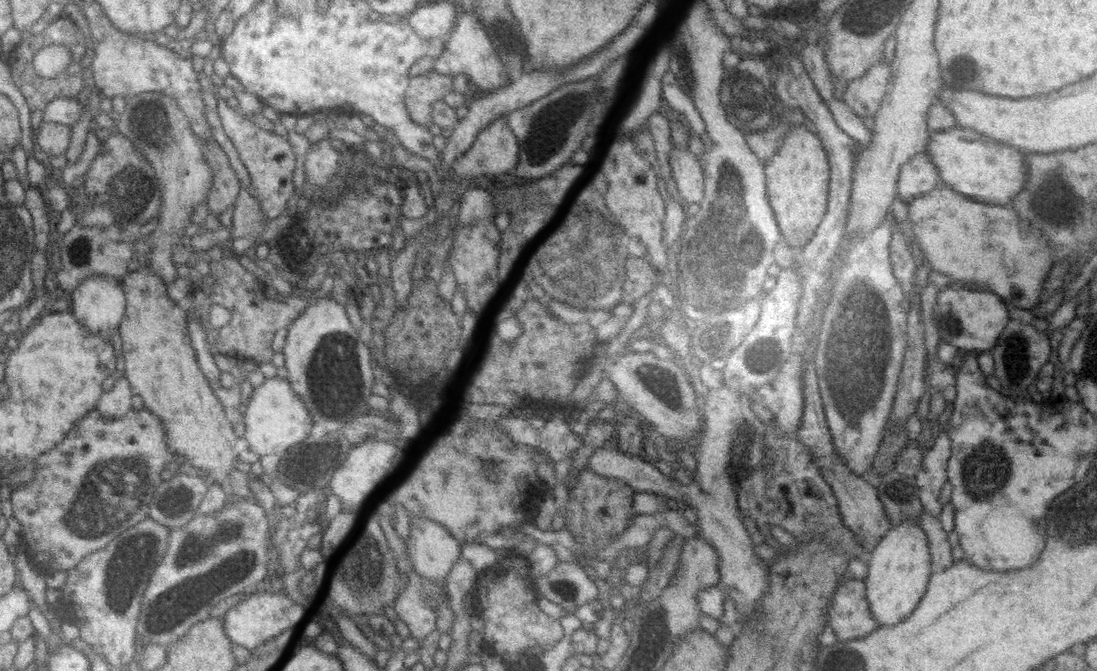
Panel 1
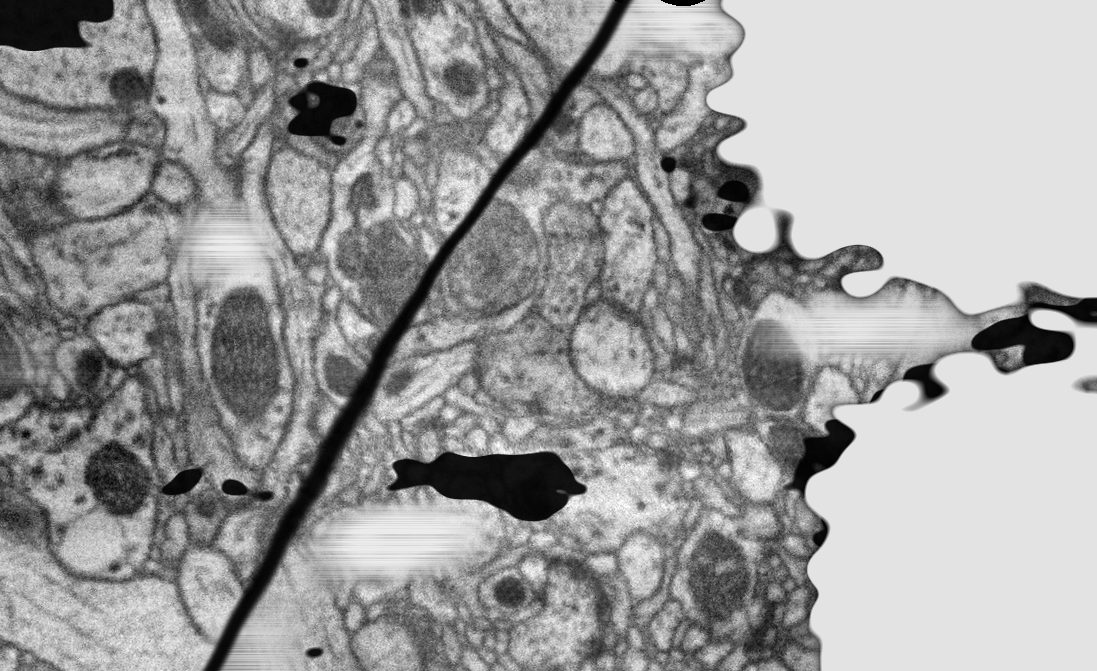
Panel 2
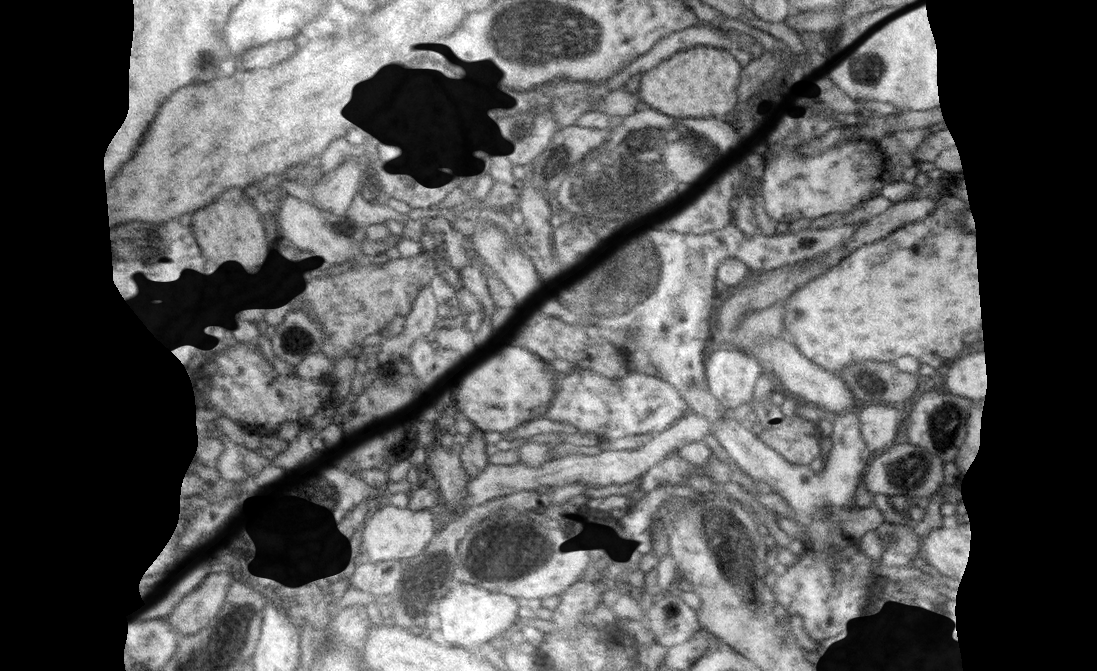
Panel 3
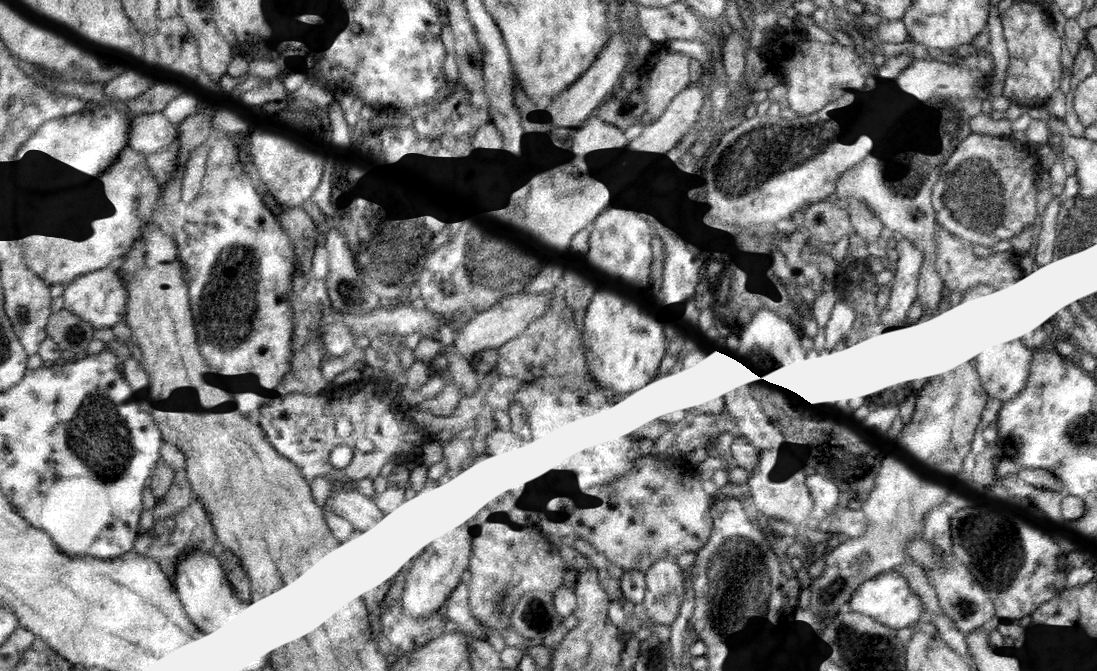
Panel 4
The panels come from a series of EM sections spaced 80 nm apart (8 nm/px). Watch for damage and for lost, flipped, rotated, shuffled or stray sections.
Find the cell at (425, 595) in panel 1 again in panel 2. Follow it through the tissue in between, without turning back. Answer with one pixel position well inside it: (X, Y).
(660, 629)

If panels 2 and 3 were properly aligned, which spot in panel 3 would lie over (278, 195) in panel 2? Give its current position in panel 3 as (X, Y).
(694, 64)

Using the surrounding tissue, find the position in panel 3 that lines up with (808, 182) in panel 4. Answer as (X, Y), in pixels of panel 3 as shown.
(708, 596)

